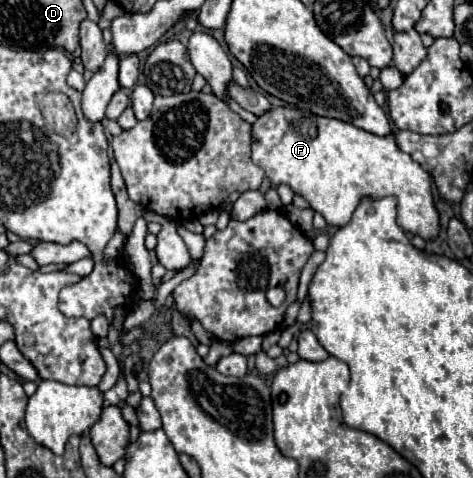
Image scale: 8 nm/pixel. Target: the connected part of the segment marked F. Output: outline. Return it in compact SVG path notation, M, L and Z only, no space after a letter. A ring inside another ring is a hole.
M273 108L257 118L253 124L253 162L265 170L265 176L275 184L287 184L293 188L295 194L303 196L315 212L319 212L327 224L331 226L345 226L349 224L357 204L369 194L373 200L379 200L387 194L397 194L397 224L411 234L419 234L423 240L435 240L441 232L439 212L433 202L431 194L431 176L411 160L409 154L397 148L395 136L375 136L365 132L353 124L315 116L305 110L297 108Z

